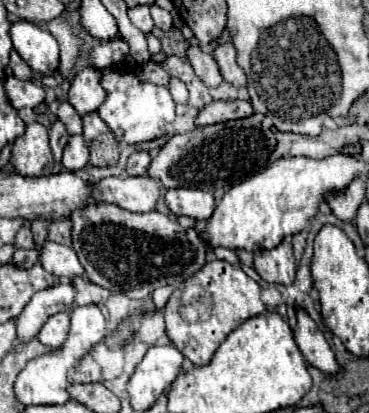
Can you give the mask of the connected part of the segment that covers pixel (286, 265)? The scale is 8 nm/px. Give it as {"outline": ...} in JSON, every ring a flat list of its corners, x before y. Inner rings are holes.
{"outline":[[282,242,272,250,260,250,254,254,256,272,272,284,292,284,296,276,296,262,292,256,292,244]]}

